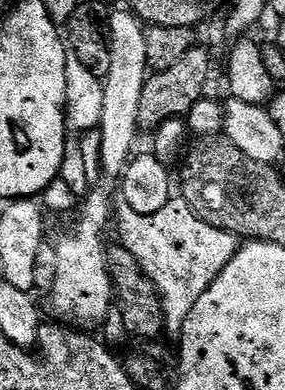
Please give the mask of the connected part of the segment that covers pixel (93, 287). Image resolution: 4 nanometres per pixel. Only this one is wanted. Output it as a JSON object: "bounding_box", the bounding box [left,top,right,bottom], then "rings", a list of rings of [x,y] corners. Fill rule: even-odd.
{"bounding_box":[47,191,115,331],"rings":[[[95,191],[90,192],[80,202],[76,217],[77,226],[57,245],[57,257],[53,266],[56,270],[55,285],[47,299],[54,322],[78,331],[97,331],[109,318],[115,301],[104,233],[104,229],[111,225],[111,201],[109,205],[107,198],[100,197]]]}

